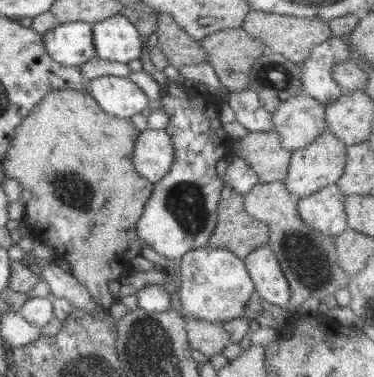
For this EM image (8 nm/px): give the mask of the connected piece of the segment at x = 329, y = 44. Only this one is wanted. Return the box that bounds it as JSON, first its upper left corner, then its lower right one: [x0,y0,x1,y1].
[301,37,358,103]

